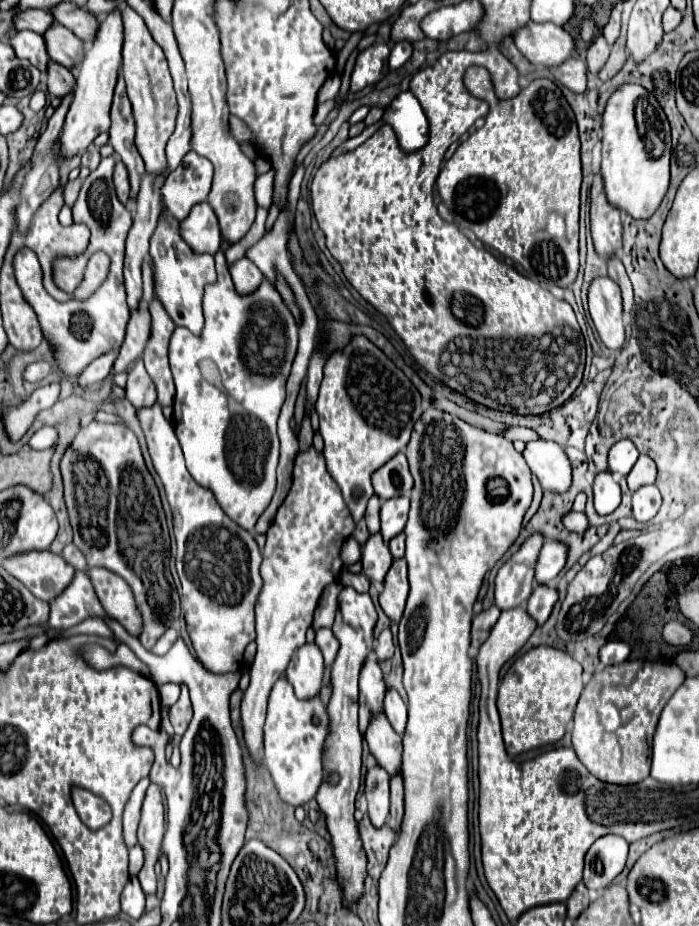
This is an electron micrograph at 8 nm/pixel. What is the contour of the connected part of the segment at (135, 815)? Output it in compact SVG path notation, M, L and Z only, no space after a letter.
M149 777L141 779L139 785L133 789L131 799L125 805L125 813L123 813L123 835L125 835L125 843L127 847L133 847L137 843L137 825L141 819L141 801L145 797L145 791L149 787Z

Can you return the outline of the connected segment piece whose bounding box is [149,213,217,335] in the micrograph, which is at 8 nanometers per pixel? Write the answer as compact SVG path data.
M163 213L159 217L157 229L149 241L149 255L153 263L153 291L157 299L163 303L165 311L173 319L175 325L187 327L193 335L199 335L203 329L203 311L201 299L207 283L213 283L215 273L215 259L209 253L193 253L179 231L179 221L171 213Z

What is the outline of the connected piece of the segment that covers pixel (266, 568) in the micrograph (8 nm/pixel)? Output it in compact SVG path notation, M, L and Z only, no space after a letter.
M313 447L305 453L299 453L295 459L295 471L293 471L293 485L283 501L283 505L277 509L275 521L271 523L267 531L267 545L263 549L263 563L261 563L261 577L263 577L263 591L259 595L259 601L255 605L257 615L257 655L251 663L251 683L247 691L243 693L241 701L241 723L243 723L243 737L249 751L249 757L259 767L263 761L263 725L265 725L265 711L271 687L281 677L285 667L289 665L289 659L293 651L305 643L305 633L313 623L313 613L317 607L317 601L321 597L321 591L337 581L341 573L341 545L343 541L353 533L355 523L349 515L349 509L341 497L341 491L337 483L331 479L331 475L325 469L323 455L319 455Z

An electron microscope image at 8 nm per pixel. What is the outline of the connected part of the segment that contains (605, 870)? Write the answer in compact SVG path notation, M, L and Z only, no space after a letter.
M617 835L599 837L585 855L583 883L587 889L603 889L623 871L629 843Z

